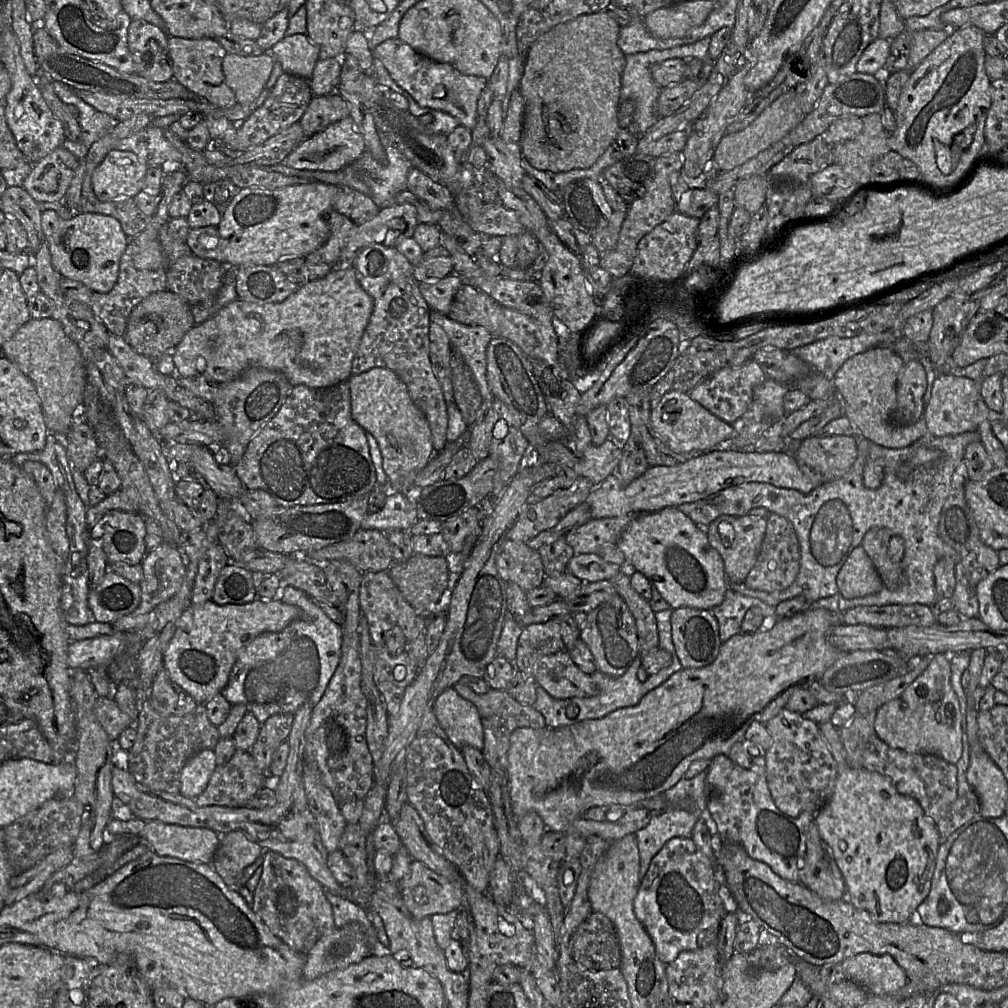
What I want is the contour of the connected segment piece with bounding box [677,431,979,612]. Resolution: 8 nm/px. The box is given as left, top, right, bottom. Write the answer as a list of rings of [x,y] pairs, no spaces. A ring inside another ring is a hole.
[[[976,431],[950,436],[927,434],[919,441],[898,449],[879,446],[861,436],[856,438],[857,458],[841,478],[828,481],[808,494],[797,490],[779,488],[769,483],[749,482],[731,486],[693,503],[684,503],[677,508],[702,528],[709,526],[722,515],[745,516],[753,508],[763,507],[787,519],[796,533],[800,550],[800,568],[795,581],[785,590],[772,593],[749,589],[745,583],[730,583],[732,590],[757,598],[776,607],[780,602],[803,596],[808,603],[838,594],[836,576],[852,550],[861,545],[865,533],[872,527],[889,529],[893,535],[904,540],[904,554],[900,561],[904,571],[904,583],[897,590],[883,587],[879,592],[855,599],[838,601],[838,611],[859,606],[912,605],[932,606],[937,602],[933,570],[939,559],[950,559],[956,564],[960,555],[939,536],[939,522],[947,500],[952,475],[963,460],[966,446],[979,440]],[[926,445],[939,452],[939,459],[932,465],[920,466],[910,479],[898,477],[899,468],[911,461],[915,450]],[[867,459],[881,459],[884,468],[882,484],[877,489],[868,489],[863,484],[863,469]]]

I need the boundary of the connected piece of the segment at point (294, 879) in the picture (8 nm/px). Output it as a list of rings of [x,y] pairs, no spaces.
[[[265,850],[262,876],[253,893],[252,910],[268,930],[291,949],[307,954],[321,936],[335,928],[332,905],[324,887],[296,859]]]

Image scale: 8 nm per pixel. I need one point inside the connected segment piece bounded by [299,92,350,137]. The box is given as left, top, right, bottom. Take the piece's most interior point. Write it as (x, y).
(322, 111)

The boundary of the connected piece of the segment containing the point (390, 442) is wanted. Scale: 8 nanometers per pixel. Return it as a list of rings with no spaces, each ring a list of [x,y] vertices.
[[[375,367],[361,374],[351,375],[347,381],[352,418],[377,440],[390,492],[406,495],[415,486],[416,475],[436,453],[425,415],[411,400],[405,383],[392,370]]]

